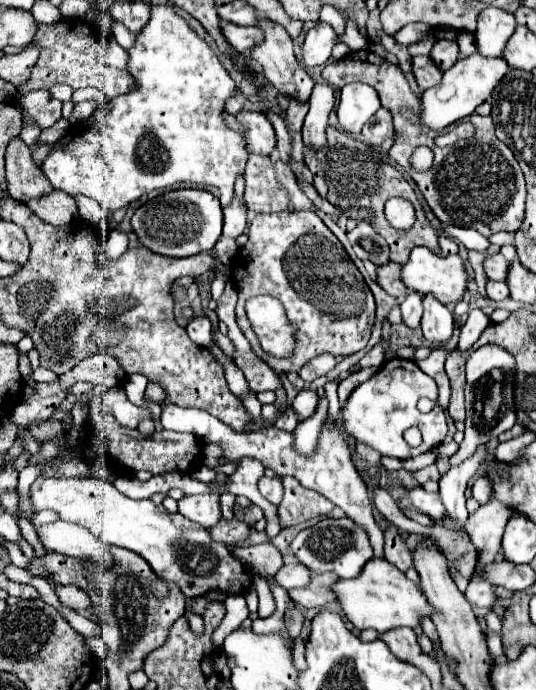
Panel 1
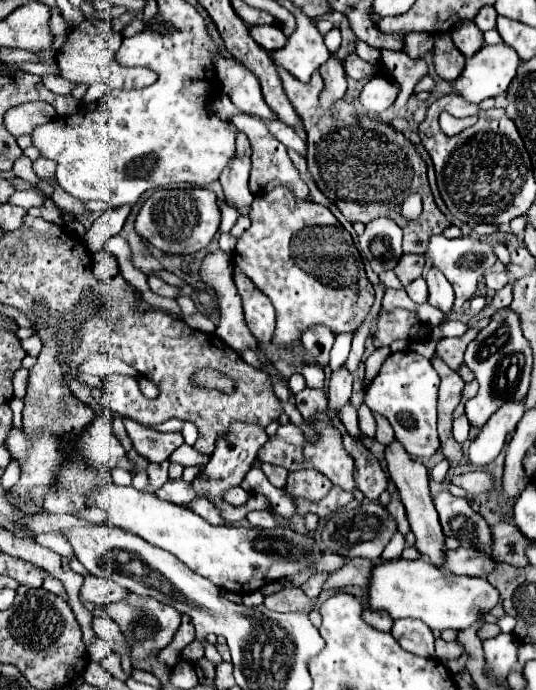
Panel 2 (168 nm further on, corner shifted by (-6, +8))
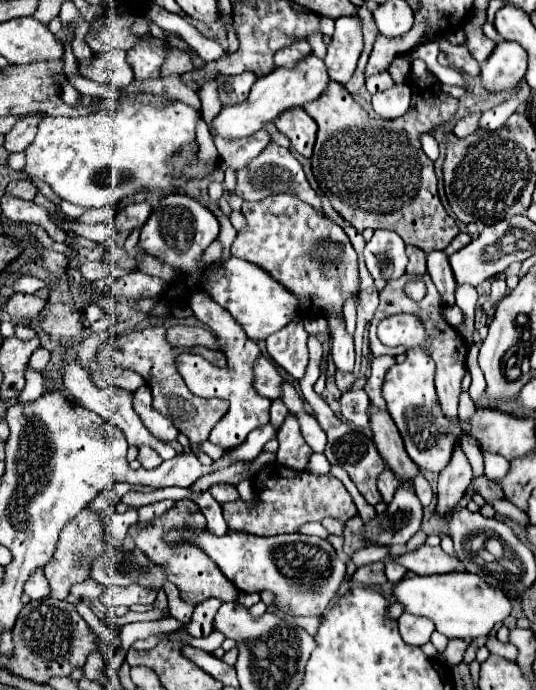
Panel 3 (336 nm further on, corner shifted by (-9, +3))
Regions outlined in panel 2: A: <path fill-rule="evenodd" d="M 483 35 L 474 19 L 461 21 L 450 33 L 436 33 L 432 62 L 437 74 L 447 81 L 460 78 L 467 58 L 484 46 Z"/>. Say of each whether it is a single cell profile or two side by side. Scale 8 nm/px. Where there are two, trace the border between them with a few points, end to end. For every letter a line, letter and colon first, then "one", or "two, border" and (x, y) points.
A: two, border (450, 33), (452, 42), (466, 58)

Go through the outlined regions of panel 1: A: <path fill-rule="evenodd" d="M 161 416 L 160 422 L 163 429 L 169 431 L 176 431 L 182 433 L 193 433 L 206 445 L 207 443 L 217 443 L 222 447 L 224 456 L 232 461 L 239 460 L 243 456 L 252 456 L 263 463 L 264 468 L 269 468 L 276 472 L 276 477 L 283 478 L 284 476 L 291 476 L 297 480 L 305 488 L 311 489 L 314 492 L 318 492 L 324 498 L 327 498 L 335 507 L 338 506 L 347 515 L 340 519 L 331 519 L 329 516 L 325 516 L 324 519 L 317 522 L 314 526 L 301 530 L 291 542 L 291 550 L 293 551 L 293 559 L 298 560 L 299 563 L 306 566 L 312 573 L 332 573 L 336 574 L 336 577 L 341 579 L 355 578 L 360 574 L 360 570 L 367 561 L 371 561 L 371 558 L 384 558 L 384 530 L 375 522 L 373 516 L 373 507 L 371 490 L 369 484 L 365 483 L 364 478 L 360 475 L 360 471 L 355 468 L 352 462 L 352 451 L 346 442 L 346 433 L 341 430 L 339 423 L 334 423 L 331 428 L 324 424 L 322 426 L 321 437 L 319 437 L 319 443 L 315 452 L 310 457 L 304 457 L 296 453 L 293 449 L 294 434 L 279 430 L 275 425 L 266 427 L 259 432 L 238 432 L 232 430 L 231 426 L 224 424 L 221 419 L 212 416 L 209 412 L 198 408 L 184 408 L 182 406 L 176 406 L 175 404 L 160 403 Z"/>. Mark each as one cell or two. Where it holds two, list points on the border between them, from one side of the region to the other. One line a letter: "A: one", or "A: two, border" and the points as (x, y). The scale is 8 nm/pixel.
A: two, border (345, 517), (351, 519), (365, 532), (374, 556)

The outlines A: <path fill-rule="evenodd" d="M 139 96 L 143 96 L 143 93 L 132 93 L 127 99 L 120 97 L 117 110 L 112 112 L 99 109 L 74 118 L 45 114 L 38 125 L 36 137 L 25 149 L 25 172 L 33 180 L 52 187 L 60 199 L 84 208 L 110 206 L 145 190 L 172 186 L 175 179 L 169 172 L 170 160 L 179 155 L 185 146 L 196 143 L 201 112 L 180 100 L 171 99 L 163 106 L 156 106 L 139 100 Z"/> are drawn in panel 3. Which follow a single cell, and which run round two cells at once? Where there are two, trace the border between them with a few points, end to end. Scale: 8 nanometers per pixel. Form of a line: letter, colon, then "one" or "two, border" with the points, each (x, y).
A: one

